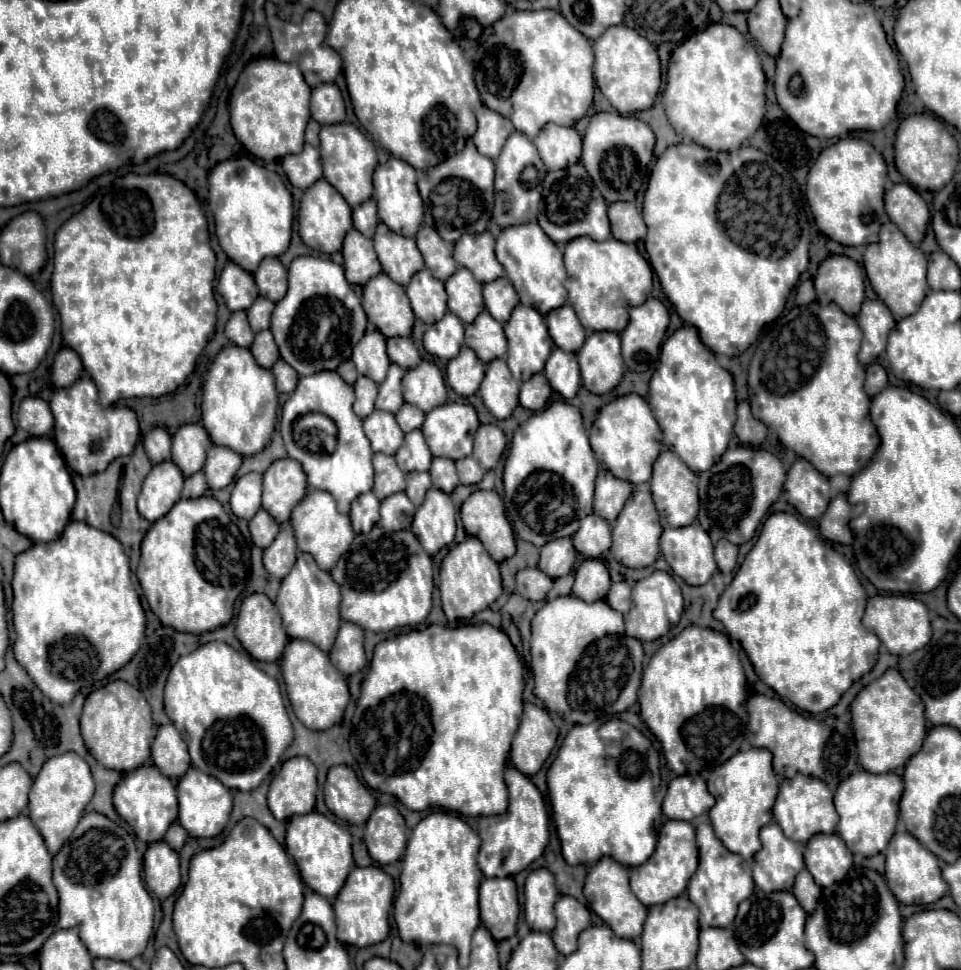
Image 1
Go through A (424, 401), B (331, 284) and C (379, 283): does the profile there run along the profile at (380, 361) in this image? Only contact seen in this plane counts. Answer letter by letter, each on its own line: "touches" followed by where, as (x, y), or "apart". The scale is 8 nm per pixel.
A: apart
B: touches (355, 345)
C: touches (381, 333)

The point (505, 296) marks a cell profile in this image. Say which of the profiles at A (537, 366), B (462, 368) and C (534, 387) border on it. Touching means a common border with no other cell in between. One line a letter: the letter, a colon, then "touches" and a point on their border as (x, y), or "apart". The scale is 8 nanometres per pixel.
A: touches (511, 313)
B: apart
C: apart

